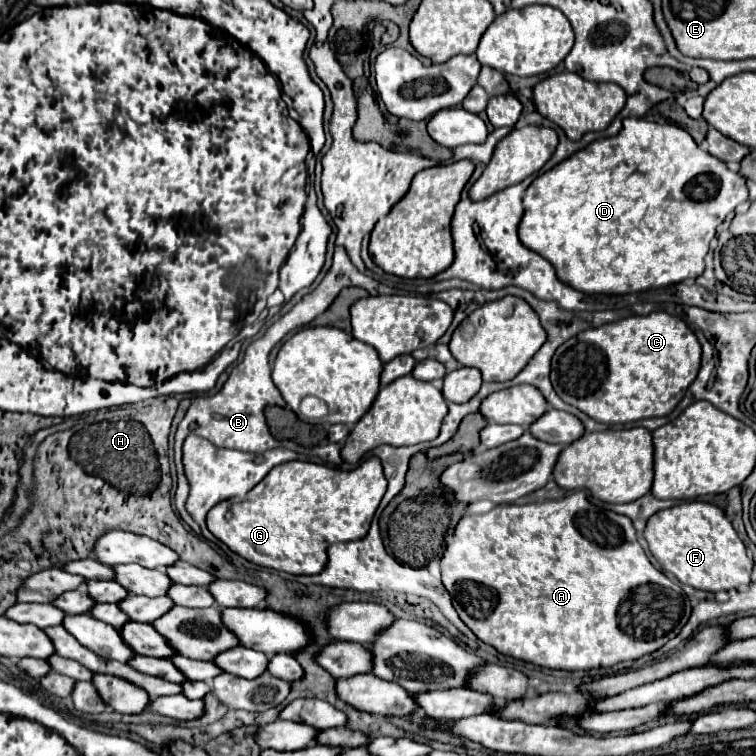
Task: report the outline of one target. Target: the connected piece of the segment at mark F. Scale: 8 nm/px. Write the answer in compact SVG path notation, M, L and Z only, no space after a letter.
M683 502L673 508L661 510L653 514L647 520L647 528L643 532L651 554L661 562L661 566L671 572L681 584L693 586L697 590L705 592L719 592L719 590L731 590L739 586L749 586L751 584L751 572L753 572L753 560L747 556L747 548L737 536L735 528L731 526L729 518L721 508L709 502Z

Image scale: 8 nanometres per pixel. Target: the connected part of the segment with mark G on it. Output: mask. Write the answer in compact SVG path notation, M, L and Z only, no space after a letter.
M375 456L349 472L313 462L285 462L275 466L245 496L213 506L207 514L207 528L257 566L287 574L323 570L329 544L359 540L367 534L385 490L383 466Z

